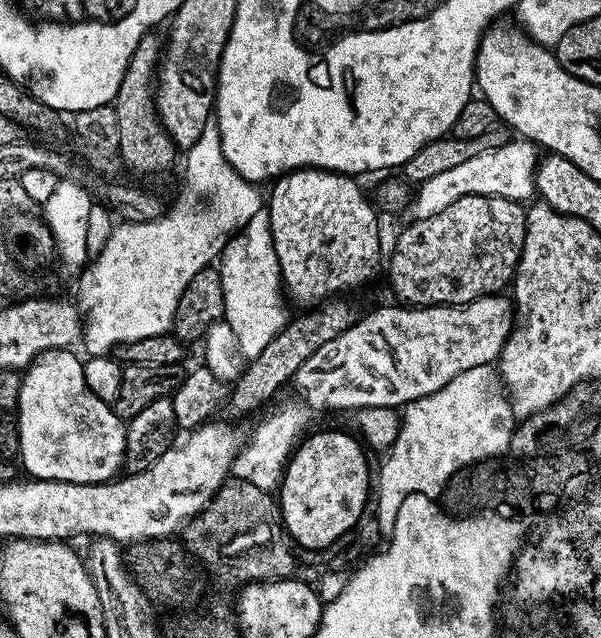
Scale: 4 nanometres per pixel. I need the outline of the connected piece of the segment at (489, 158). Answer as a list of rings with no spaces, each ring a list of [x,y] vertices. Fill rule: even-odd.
[[[511,139],[508,143],[504,143],[504,147],[492,147],[492,151],[480,151],[480,155],[467,159],[465,163],[451,167],[433,179],[421,182],[405,206],[404,213],[407,213],[410,221],[428,219],[444,211],[444,207],[456,203],[456,199],[464,199],[468,195],[503,197],[519,203],[529,202],[531,200],[529,197],[533,198],[536,193],[534,175],[538,172],[539,160],[539,146],[525,139]]]

